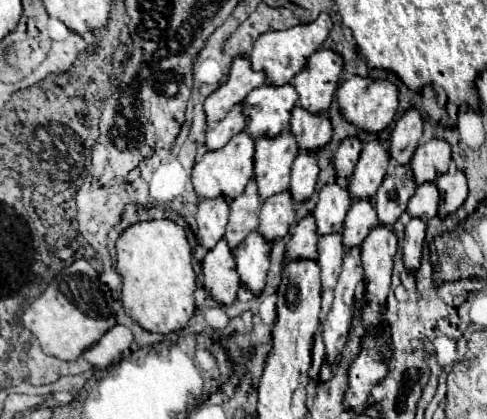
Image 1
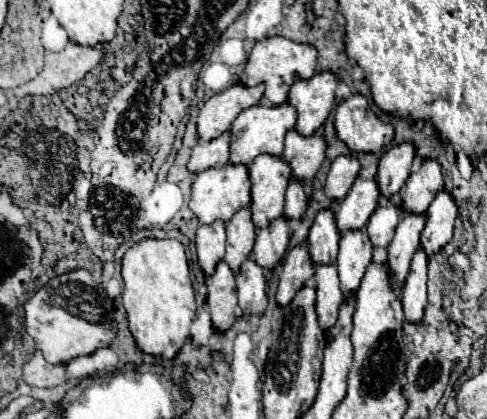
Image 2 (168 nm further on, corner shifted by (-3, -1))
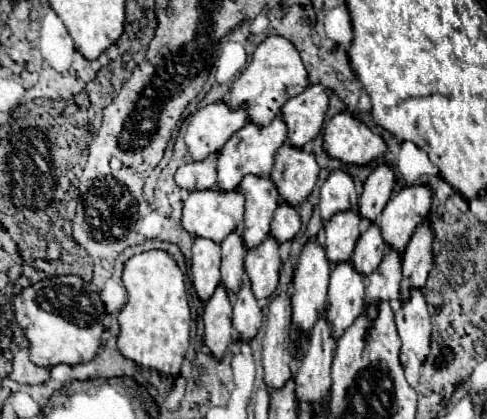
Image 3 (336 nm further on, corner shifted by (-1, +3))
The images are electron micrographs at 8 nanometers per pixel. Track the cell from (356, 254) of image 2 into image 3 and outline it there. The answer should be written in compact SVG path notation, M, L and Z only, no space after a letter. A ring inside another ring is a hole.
M351 260L337 262L331 270L327 320L333 336L339 338L365 310L365 276L353 268Z

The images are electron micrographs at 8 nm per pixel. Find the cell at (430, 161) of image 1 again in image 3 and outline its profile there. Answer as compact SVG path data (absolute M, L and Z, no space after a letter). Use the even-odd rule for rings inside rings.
M427 184L405 186L405 190L393 194L393 198L377 218L381 234L391 248L399 252L407 248L415 226L421 224L429 214L431 196L433 192Z

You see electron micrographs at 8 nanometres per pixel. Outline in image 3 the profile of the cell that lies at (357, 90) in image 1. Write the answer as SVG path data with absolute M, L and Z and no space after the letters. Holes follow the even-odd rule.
M339 112L327 122L323 146L331 158L339 158L341 162L357 166L383 156L387 148L379 134L371 132L367 124L355 120L347 112Z

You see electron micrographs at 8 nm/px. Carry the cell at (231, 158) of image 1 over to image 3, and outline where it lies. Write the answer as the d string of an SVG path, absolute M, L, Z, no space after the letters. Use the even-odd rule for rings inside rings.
M239 186L233 192L225 192L219 188L205 188L205 190L189 192L189 196L185 198L185 206L183 206L183 226L195 236L211 238L213 242L221 244L223 238L241 224L243 204L245 204L245 194L241 192Z

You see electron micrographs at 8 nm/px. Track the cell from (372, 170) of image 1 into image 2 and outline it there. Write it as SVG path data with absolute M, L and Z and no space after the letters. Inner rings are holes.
M357 178L351 192L343 198L343 202L337 204L337 210L335 210L337 230L343 234L349 230L365 228L369 216L377 208L377 198L379 198L377 182Z

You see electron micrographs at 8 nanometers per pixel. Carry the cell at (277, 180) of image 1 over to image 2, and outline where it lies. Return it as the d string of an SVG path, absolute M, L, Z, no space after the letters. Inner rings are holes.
M257 156L249 166L251 178L251 220L257 228L267 228L283 216L285 190L291 180L287 164L275 156Z

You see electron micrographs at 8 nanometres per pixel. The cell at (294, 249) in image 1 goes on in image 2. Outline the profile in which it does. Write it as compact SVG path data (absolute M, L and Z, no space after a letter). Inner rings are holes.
M305 244L295 246L283 260L283 274L277 290L277 304L283 308L287 306L295 294L313 278L315 270L309 258L309 250Z

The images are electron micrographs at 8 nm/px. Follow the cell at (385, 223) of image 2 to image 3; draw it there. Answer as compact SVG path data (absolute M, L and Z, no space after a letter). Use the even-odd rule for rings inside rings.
M373 222L369 224L369 228L361 234L361 238L357 240L355 252L351 256L355 268L363 274L371 274L373 270L377 270L381 258L389 252L389 246L385 244L383 236L381 236L381 228Z

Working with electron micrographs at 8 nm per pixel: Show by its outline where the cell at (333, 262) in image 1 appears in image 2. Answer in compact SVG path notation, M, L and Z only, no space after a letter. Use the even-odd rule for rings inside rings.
M333 264L315 268L315 282L317 282L317 320L321 330L327 334L331 326L335 326L339 316L339 306L343 302L343 294L339 288L337 268Z

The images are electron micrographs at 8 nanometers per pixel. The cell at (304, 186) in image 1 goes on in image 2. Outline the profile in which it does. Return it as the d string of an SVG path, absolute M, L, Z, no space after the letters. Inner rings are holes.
M295 180L289 182L287 194L285 194L285 210L283 210L283 218L293 220L293 218L301 218L307 210L307 196L303 192L303 184L295 184Z

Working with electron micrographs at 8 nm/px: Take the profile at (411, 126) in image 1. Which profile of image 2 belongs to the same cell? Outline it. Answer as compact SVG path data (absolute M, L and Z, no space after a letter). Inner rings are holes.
M407 142L393 146L381 156L379 172L377 172L377 186L383 198L391 198L399 194L401 186L409 178L413 158L415 158L415 148L413 144L407 144Z

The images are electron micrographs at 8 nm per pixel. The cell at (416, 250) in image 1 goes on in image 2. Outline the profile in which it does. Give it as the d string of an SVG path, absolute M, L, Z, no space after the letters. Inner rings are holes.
M417 250L411 262L411 272L403 288L403 312L409 324L419 324L427 306L427 256L423 250Z

